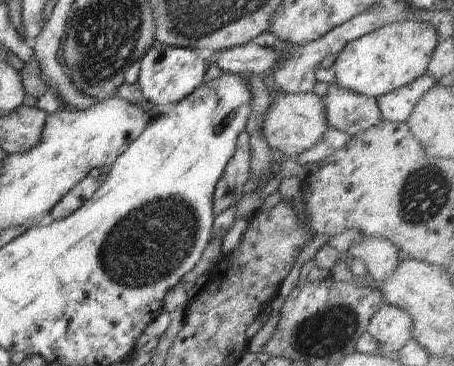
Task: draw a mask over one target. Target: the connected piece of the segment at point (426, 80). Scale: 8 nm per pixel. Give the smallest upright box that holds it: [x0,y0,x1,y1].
[376,72,438,123]

